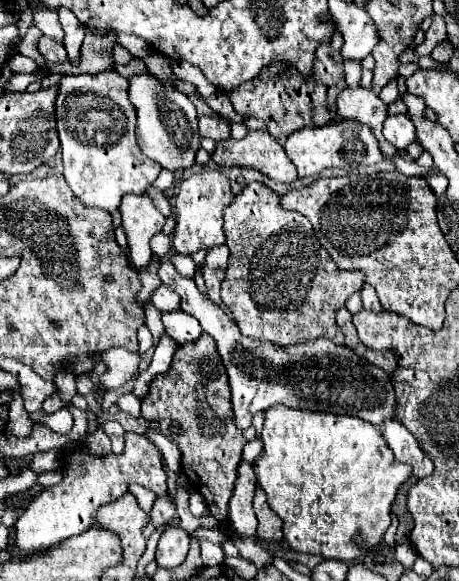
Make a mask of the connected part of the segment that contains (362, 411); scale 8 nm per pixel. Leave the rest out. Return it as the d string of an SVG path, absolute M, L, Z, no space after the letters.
M171 262L159 264L159 278L181 296L181 310L195 316L201 322L201 328L217 342L217 350L229 374L235 422L241 430L251 426L255 412L273 408L275 404L357 416L375 426L381 426L385 420L395 420L397 400L391 376L385 370L363 362L363 358L347 346L337 346L327 338L283 348L271 342L253 342L251 338L241 336L237 324L217 304L201 294L193 278L181 276Z

